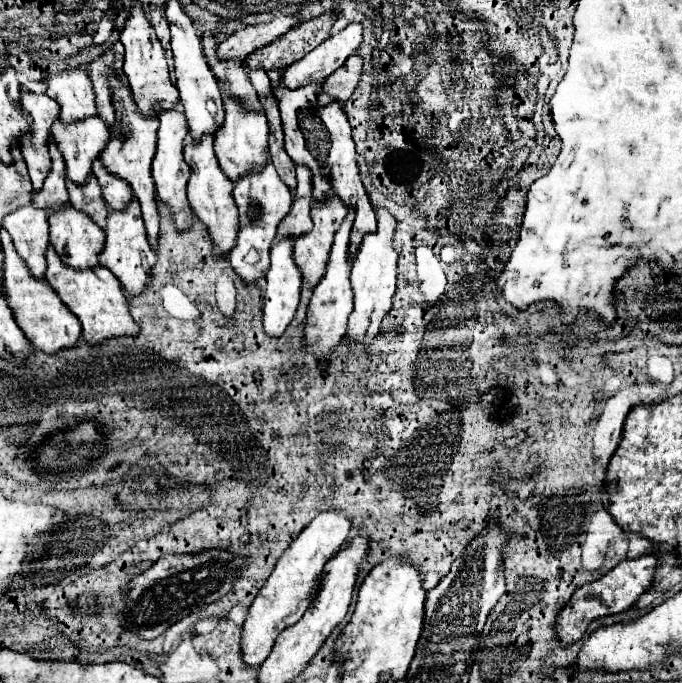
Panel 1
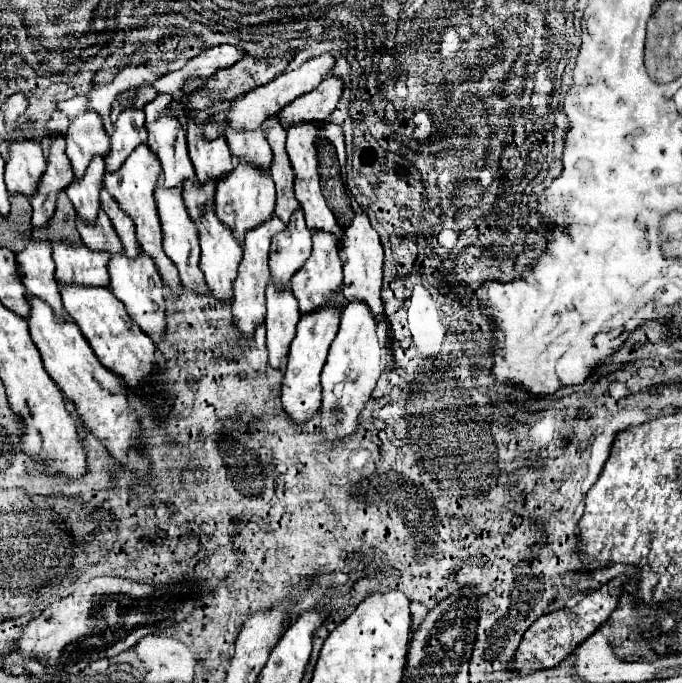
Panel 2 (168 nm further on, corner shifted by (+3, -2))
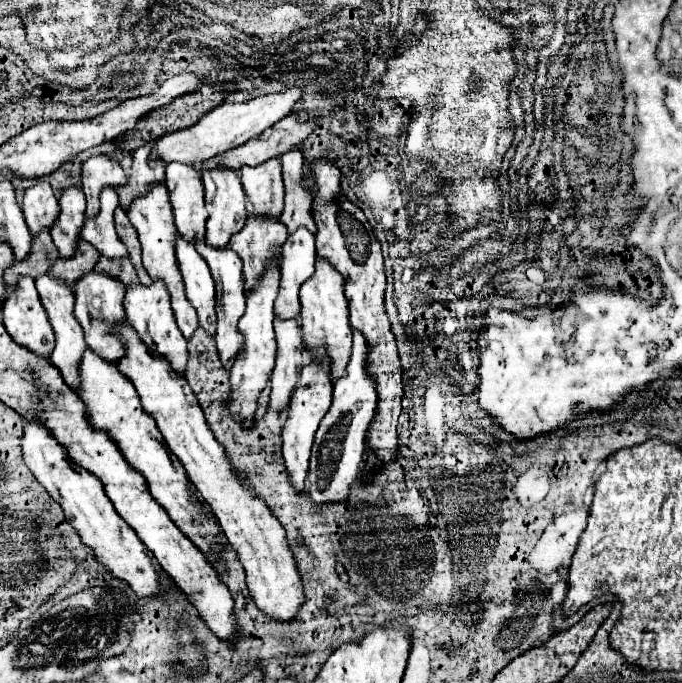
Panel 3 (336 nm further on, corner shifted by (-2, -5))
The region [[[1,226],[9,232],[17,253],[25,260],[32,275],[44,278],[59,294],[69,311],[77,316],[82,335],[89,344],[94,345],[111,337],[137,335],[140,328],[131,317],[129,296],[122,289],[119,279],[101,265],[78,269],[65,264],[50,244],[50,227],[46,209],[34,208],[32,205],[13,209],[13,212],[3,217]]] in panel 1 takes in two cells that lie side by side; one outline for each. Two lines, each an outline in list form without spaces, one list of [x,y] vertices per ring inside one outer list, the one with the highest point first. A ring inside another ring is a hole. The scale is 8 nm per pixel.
[[[32,205],[13,209],[13,212],[3,217],[1,226],[9,232],[17,253],[25,260],[32,275],[44,278],[45,251],[50,244],[46,209],[34,208]]]
[[[48,244],[48,248],[46,248],[45,259],[44,280],[59,294],[69,311],[77,316],[82,328],[82,335],[89,344],[94,345],[111,337],[137,335],[140,328],[129,312],[129,296],[122,289],[119,279],[110,270],[101,265],[88,269],[72,268],[65,264],[51,244]]]

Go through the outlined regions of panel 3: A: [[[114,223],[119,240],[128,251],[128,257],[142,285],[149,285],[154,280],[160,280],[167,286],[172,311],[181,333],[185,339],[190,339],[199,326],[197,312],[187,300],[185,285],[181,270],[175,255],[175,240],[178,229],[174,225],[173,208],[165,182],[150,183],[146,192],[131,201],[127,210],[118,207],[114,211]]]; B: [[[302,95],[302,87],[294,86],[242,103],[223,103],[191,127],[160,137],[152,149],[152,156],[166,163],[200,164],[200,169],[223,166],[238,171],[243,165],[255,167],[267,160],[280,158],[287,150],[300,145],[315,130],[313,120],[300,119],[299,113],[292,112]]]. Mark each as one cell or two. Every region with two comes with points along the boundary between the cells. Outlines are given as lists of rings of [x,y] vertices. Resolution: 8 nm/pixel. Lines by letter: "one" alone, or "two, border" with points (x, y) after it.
A: two, border (126, 210), (126, 216), (137, 233), (142, 266), (153, 280)
B: two, border (291, 112), (256, 136), (238, 146), (206, 158), (200, 164)

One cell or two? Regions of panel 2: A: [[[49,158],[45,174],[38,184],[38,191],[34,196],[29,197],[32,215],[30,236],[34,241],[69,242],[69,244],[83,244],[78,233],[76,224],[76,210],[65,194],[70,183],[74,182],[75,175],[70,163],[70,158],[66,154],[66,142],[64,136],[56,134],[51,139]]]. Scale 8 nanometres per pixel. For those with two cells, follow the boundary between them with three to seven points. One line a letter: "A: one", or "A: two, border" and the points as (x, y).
A: two, border (64, 191), (57, 195), (56, 206), (48, 223), (44, 227), (32, 229)

